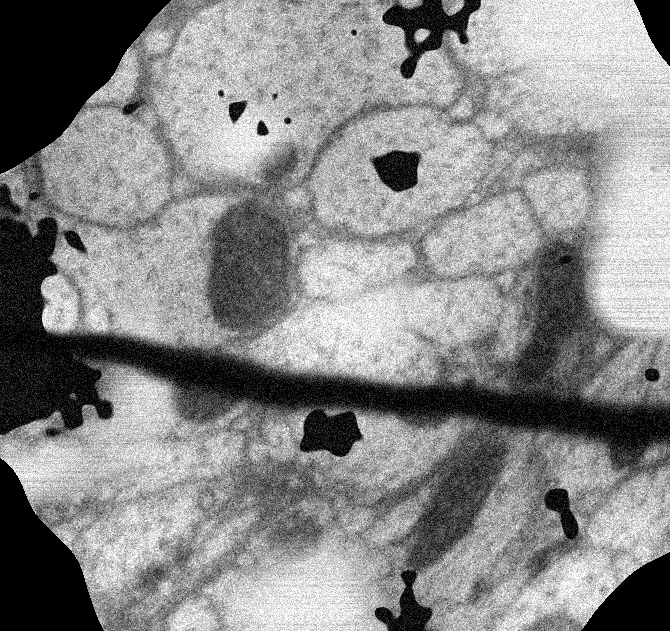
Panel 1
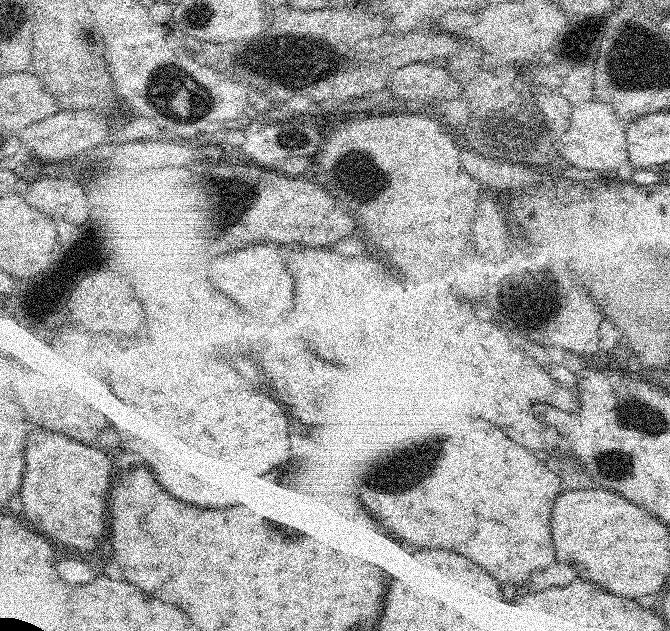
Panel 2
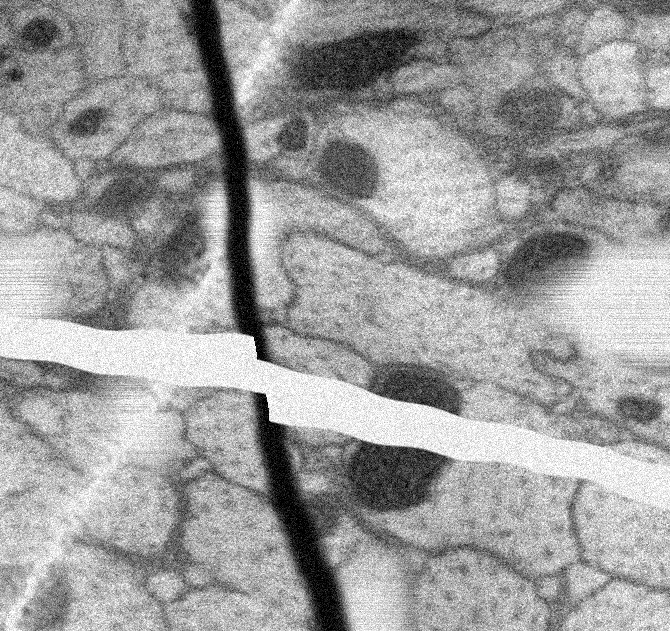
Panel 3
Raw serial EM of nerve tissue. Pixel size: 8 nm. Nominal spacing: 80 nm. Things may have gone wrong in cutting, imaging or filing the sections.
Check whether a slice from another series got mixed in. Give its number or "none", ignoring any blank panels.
none

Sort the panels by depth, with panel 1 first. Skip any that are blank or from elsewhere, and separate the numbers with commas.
1, 3, 2

